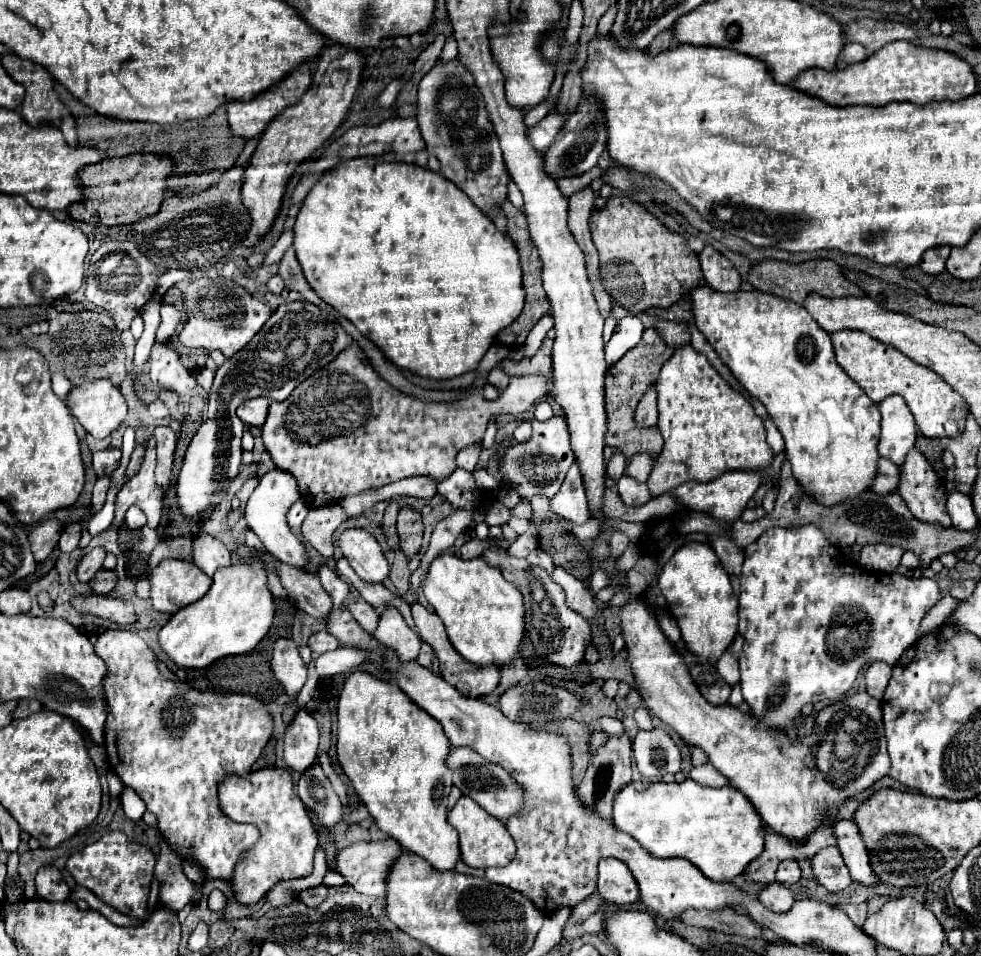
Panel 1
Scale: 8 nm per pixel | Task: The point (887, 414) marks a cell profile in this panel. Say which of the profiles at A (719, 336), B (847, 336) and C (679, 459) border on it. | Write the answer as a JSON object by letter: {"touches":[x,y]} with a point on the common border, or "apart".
{"A":{"touches":[879,431]},"B":{"touches":[906,405]},"C":"apart"}

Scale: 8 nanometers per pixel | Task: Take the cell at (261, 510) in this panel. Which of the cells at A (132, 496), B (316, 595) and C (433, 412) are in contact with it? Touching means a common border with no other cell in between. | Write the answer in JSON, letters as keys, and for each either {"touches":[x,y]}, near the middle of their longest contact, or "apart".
{"A":"apart","B":{"touches":[292,564]},"C":{"touches":[294,479]}}

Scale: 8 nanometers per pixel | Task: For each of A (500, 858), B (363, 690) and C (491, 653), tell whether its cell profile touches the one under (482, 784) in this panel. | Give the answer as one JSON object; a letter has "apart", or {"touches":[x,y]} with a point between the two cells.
{"A":{"touches":[484,809]},"B":{"touches":[450,767]},"C":"apart"}

